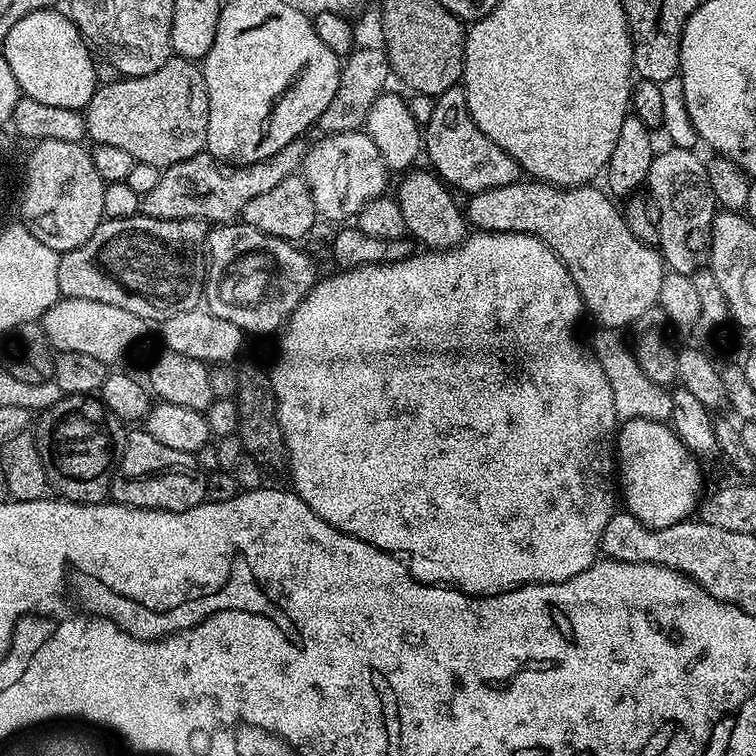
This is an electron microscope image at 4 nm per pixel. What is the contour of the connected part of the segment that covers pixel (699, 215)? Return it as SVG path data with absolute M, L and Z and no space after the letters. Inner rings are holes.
M666 148L665 152L657 151L653 155L646 192L654 205L656 229L660 235L658 251L664 258L667 271L692 278L703 264L705 267L709 263L712 223L718 205L710 190L707 163L703 159L700 161L693 150Z

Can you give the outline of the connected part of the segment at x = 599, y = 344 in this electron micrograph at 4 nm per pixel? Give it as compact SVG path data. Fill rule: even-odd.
M600 328L593 334L592 340L590 339L590 347L598 358L602 370L606 370L606 378L610 378L610 390L614 390L614 410L617 421L670 421L671 391L658 386L658 382L650 382L650 378L646 378L646 374L642 374L642 366L638 366L631 343L626 339L623 331Z

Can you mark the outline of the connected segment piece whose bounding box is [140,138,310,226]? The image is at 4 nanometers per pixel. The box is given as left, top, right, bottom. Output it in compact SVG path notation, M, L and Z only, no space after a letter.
M307 139L291 140L278 154L274 154L263 164L246 164L225 167L207 151L163 169L158 186L150 194L142 197L140 212L155 220L209 220L209 225L219 226L232 222L243 213L246 202L274 190L278 182L297 175L301 171L310 144Z

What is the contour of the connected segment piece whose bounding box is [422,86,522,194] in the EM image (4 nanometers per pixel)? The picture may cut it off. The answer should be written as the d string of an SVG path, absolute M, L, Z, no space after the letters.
M463 87L446 90L441 96L435 97L434 101L430 120L422 128L422 148L426 156L428 152L428 160L432 163L429 164L431 171L457 193L464 192L463 194L475 194L521 183L520 164L497 144L490 142L490 138L486 138L486 134L482 134L470 118Z

